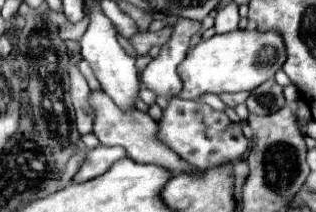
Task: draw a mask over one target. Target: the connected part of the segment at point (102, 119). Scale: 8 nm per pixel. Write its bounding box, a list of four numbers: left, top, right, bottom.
[89,89,193,171]

